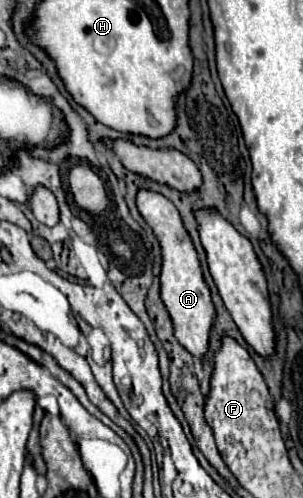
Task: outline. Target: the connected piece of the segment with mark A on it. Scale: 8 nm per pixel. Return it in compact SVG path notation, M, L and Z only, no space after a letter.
M138 191L136 205L138 205L140 215L154 229L154 235L158 237L158 241L162 245L164 263L162 263L162 273L160 273L160 283L162 283L160 293L162 293L162 299L164 299L164 305L166 305L170 317L172 317L176 339L194 357L202 359L208 353L210 331L216 321L216 307L212 303L210 289L204 281L200 257L194 249L194 243L192 243L188 231L184 229L178 209L164 195L152 193L152 191Z

